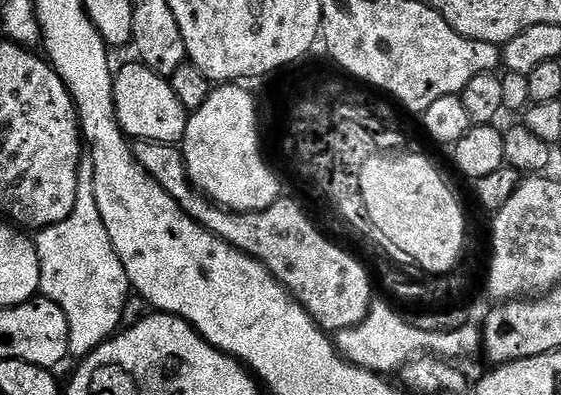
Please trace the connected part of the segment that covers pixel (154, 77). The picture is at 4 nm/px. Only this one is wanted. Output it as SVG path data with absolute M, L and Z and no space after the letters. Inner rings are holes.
M132 62L114 72L115 119L119 127L132 140L178 144L187 128L189 112L183 108L181 101L177 101L177 93L173 93L166 78L151 71L143 62Z

